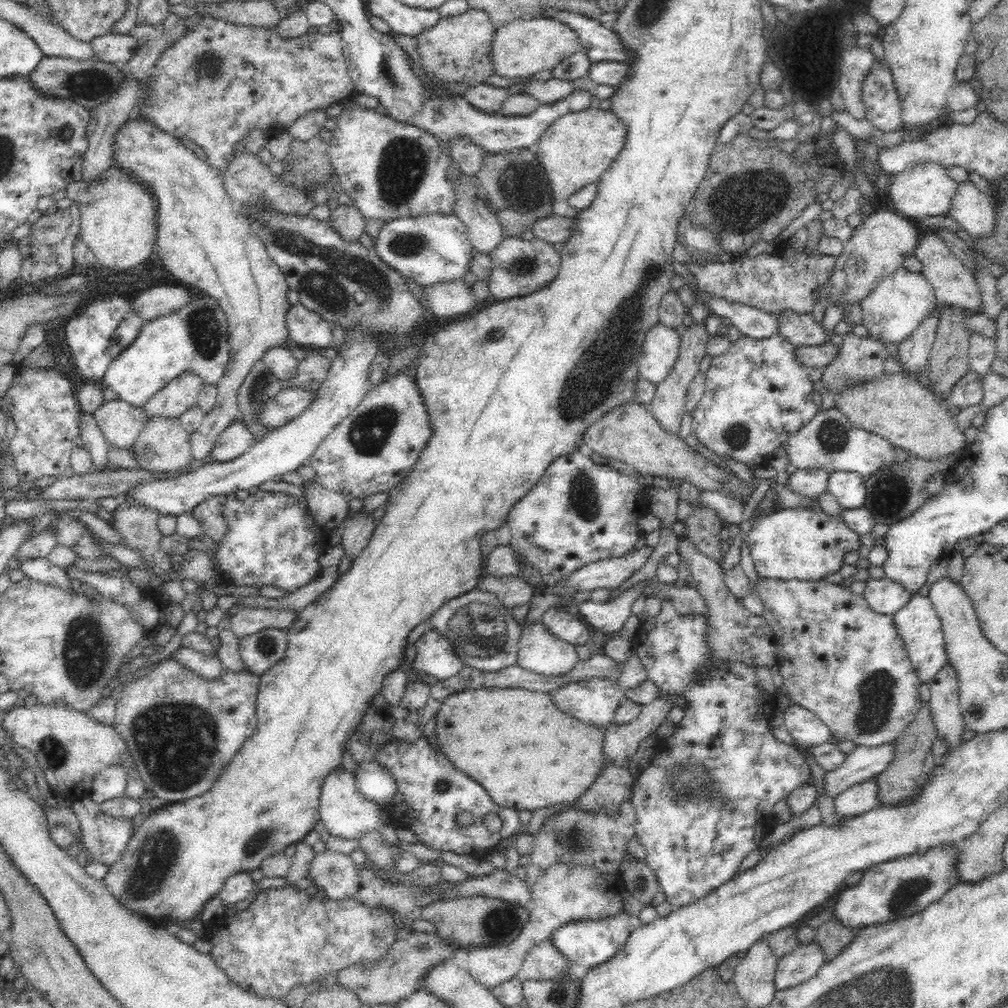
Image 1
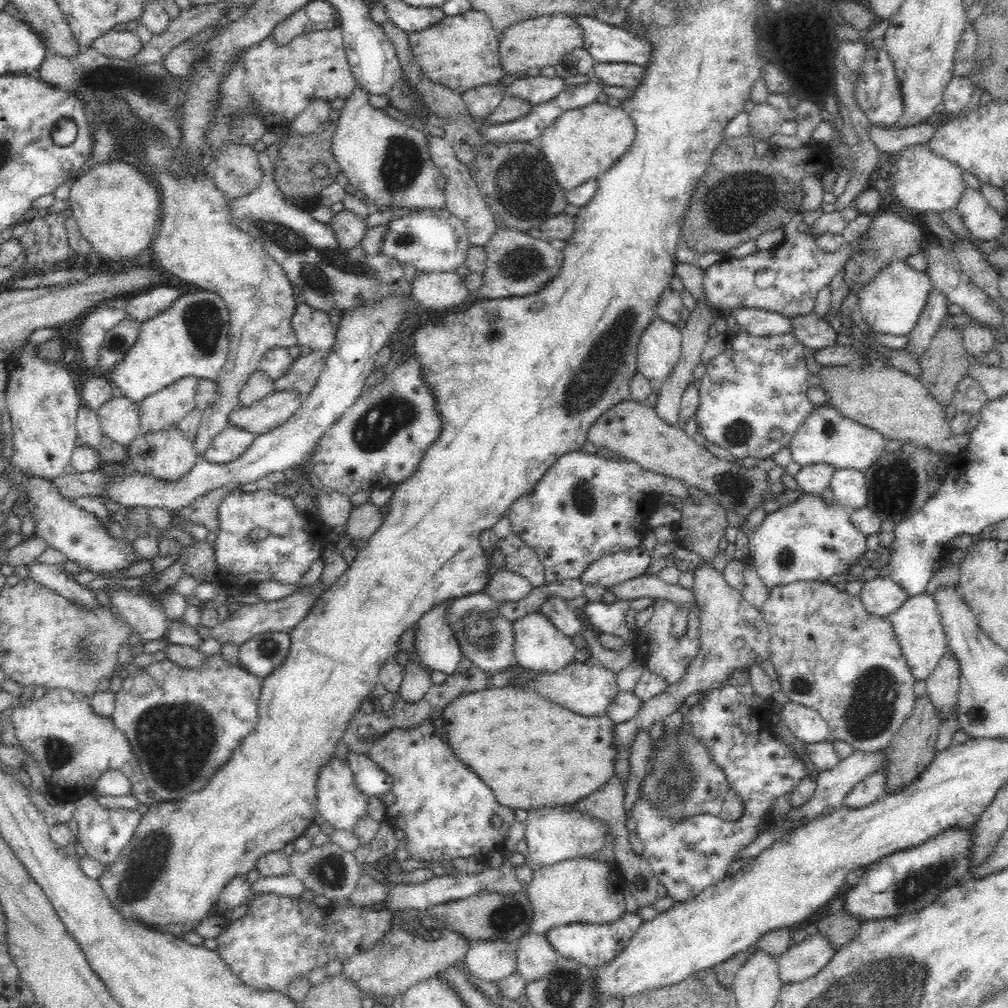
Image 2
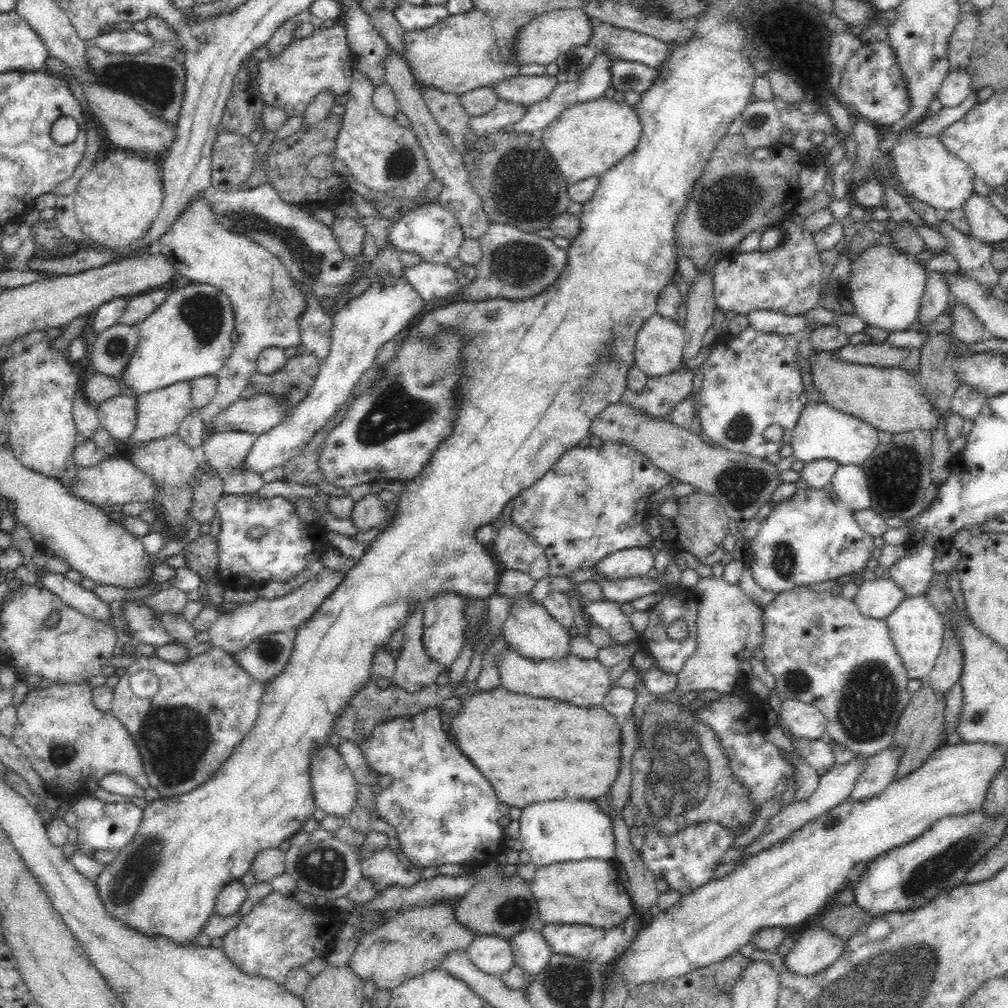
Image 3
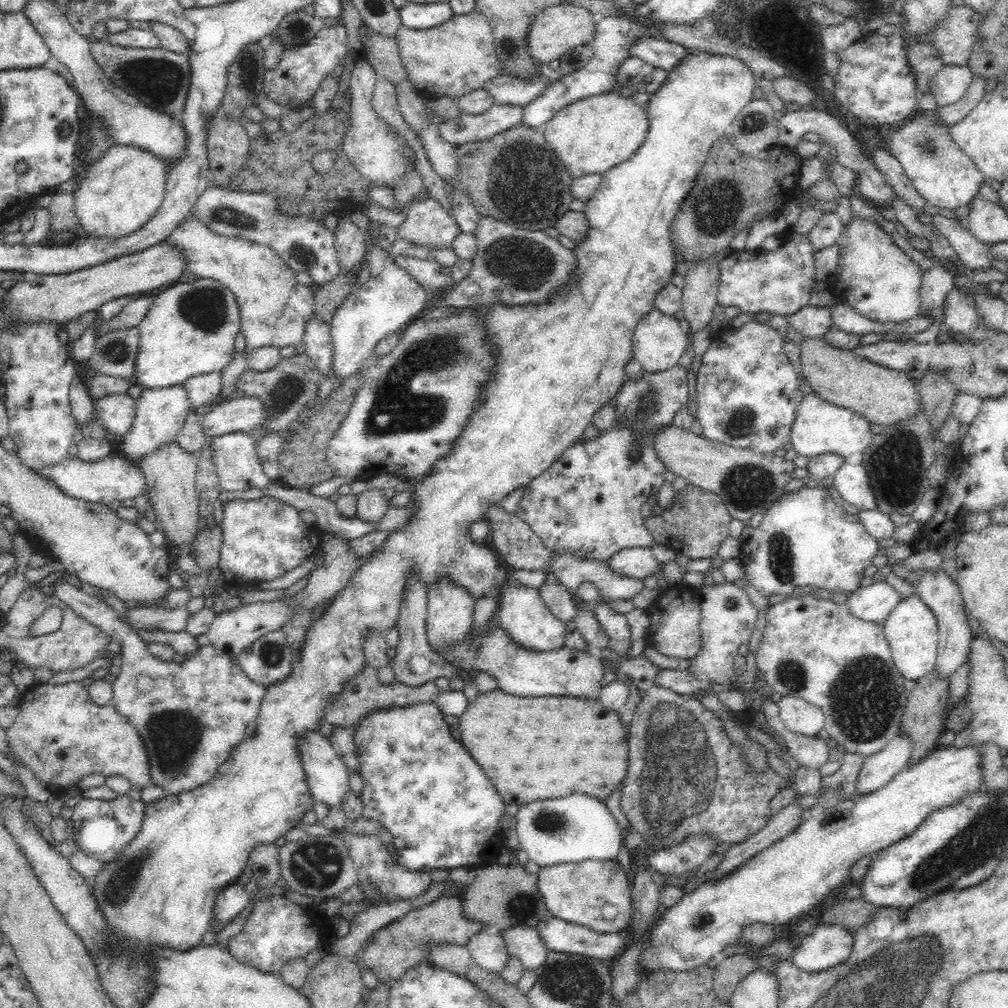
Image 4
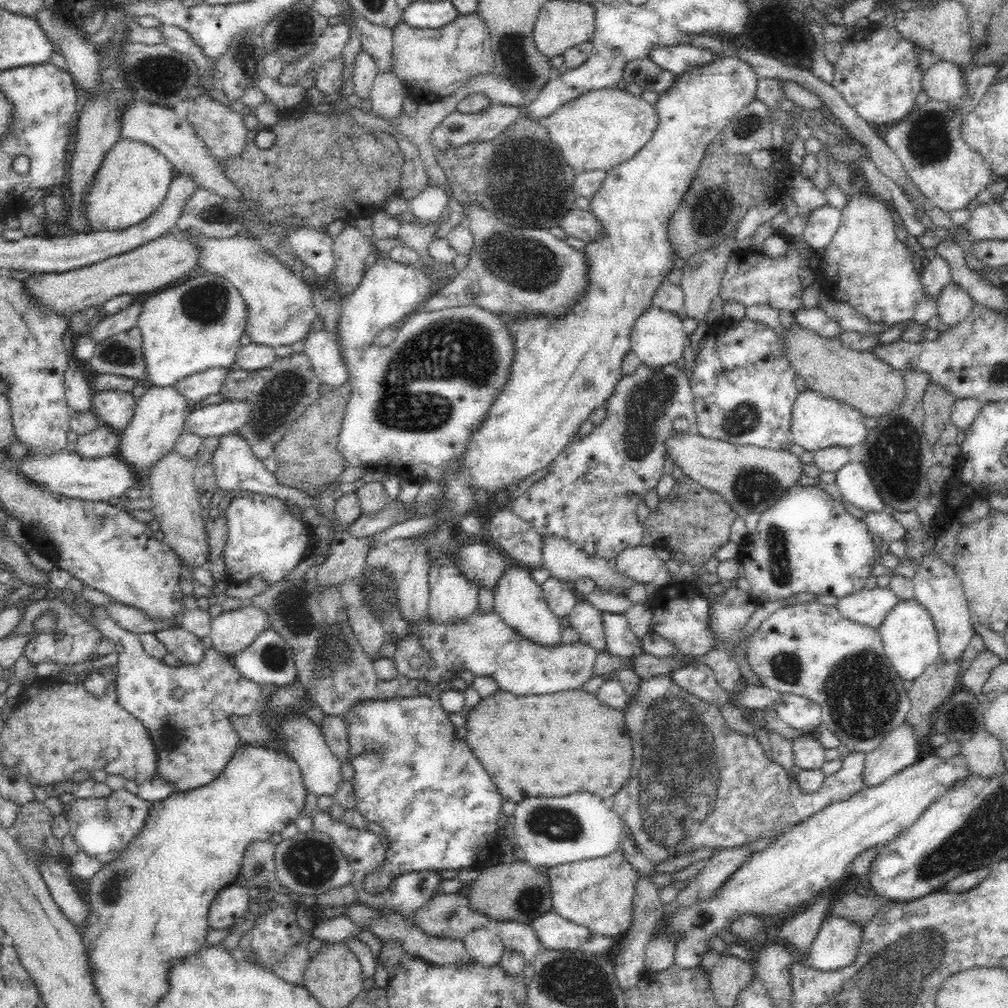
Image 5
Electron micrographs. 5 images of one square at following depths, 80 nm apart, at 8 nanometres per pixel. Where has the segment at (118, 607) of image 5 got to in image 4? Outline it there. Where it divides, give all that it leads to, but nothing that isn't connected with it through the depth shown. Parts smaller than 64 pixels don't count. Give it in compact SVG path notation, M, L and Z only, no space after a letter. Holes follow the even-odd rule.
M134 607L128 609L129 626L133 628L156 628L174 634L184 634L187 630L188 613L186 607L164 609L162 607Z

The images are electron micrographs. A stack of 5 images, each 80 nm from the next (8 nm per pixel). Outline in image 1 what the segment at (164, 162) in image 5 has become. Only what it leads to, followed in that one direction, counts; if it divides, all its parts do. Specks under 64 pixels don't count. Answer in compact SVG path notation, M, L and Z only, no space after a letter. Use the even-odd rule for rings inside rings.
M113 166L91 183L71 182L66 186L65 196L82 213L81 241L94 253L100 267L120 273L148 262L155 250L157 204L146 185L140 184L128 171Z

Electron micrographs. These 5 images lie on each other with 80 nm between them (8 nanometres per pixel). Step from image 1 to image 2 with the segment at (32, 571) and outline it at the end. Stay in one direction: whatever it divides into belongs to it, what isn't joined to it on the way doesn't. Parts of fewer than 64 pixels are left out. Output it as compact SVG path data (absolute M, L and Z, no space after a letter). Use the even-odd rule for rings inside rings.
M34 560L26 565L26 569L29 570L29 576L34 582L56 591L76 604L81 604L86 608L96 608L102 605L98 603L90 589L86 589L58 565L43 564Z

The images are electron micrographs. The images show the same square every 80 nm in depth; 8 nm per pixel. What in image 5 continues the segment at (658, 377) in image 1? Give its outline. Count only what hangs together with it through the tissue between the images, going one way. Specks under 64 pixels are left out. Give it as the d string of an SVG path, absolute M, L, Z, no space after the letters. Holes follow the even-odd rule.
M654 305L638 317L632 327L630 338L631 351L636 353L641 364L648 368L676 364L677 360L683 357L685 346L689 344L689 335L684 333L680 318L675 313L663 311Z

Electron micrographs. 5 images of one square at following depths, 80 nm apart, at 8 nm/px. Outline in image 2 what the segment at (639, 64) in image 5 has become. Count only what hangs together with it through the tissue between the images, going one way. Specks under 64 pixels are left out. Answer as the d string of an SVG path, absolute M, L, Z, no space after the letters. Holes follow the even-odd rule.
M596 63L592 68L597 82L607 86L634 88L644 77L645 68L627 63Z

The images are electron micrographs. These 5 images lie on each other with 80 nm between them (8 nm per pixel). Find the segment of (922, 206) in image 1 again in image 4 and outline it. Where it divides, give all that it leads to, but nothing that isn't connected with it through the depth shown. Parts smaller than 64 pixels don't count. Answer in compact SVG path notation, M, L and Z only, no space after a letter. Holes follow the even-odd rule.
M935 111L914 112L898 131L891 134L886 146L900 161L914 189L930 206L954 211L968 206L972 198L978 195L980 183L985 180L974 161L952 141L948 133L949 126L934 123L934 114Z

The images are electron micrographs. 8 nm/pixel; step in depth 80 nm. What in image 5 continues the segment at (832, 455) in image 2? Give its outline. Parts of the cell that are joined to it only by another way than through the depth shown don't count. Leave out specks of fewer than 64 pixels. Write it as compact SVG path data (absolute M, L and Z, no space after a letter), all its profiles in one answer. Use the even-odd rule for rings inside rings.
M805 389L798 393L792 406L791 437L792 444L802 447L806 452L818 452L830 446L840 446L850 452L849 463L860 462L863 445L868 436L866 418L860 411L852 409L848 404L832 398L824 398L816 391Z

